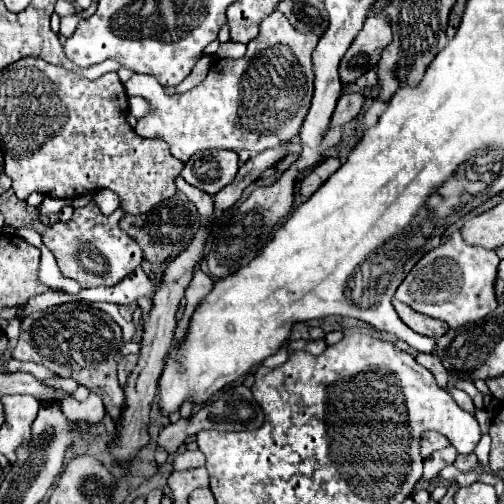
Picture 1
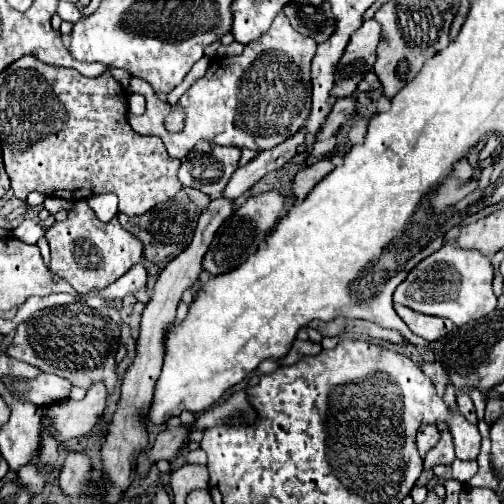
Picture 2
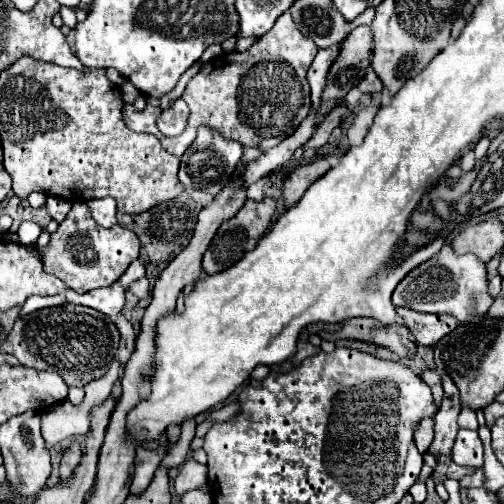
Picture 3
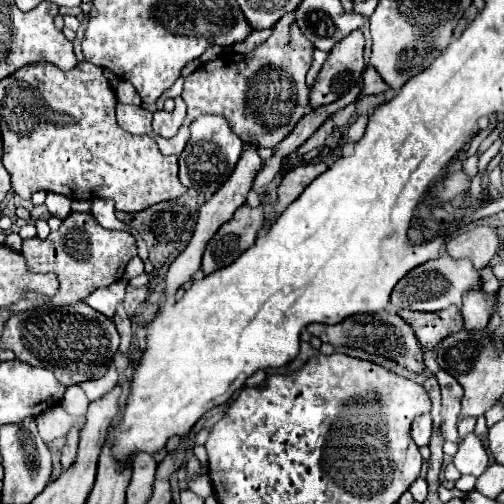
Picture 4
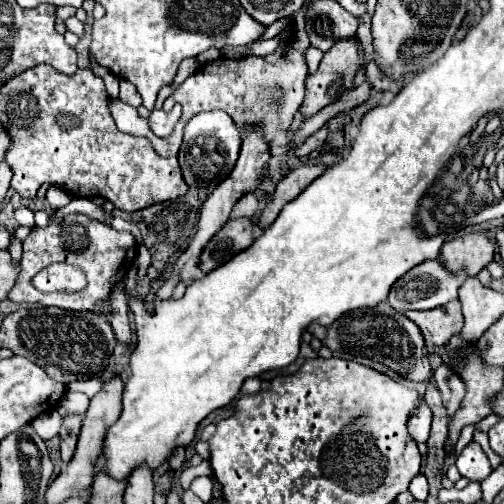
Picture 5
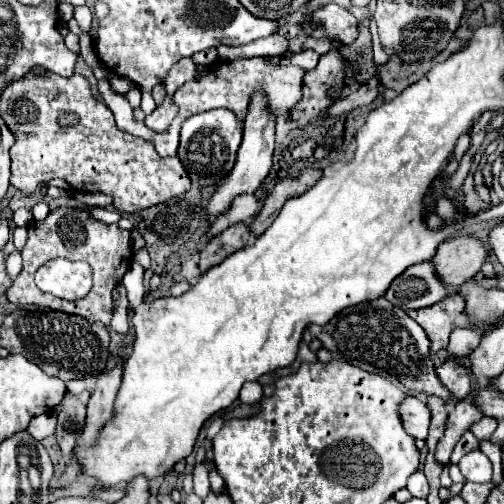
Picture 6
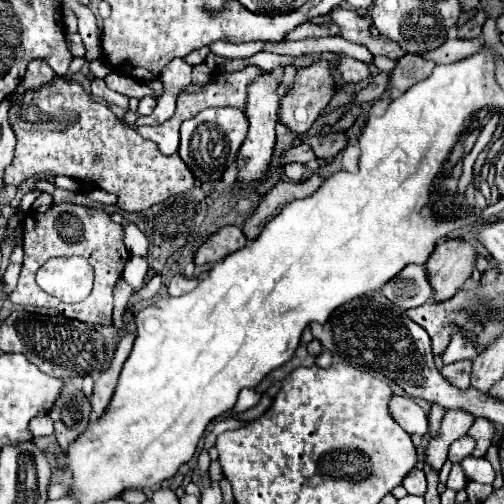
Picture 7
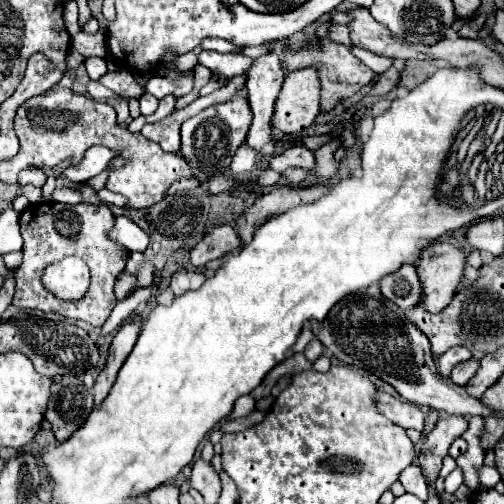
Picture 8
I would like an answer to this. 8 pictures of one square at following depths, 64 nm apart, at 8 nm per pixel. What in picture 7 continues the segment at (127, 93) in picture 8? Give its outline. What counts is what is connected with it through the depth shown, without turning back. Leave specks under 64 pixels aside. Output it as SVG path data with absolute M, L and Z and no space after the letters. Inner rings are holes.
M112 70L106 78L104 78L106 86L110 90L116 90L120 94L126 94L128 98L144 98L144 96L154 96L154 92L144 84L144 82L138 82L138 78L132 78L124 72L118 72L118 70Z

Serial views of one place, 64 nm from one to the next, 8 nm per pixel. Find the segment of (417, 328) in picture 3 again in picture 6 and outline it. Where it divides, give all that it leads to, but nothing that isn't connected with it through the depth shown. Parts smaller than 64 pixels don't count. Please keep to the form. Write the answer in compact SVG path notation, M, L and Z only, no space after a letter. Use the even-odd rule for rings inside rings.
M452 294L438 304L408 310L408 316L414 318L430 338L430 350L438 352L448 346L448 336L456 326L470 326L470 318L466 314L466 300L462 294Z

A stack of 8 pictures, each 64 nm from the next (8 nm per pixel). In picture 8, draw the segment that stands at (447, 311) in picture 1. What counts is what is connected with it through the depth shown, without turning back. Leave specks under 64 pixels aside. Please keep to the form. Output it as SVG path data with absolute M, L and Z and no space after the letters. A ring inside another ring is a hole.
M402 264L396 272L380 280L380 290L400 308L414 308L420 302L420 280L416 276L416 266Z

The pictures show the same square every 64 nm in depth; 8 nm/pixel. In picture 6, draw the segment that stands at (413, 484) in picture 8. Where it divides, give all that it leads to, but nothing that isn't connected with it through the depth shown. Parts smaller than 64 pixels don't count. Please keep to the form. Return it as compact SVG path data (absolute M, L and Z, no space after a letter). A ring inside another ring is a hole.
M422 470L414 472L410 478L408 478L408 484L406 484L408 492L416 498L426 498L428 496L428 482L426 482L426 476Z

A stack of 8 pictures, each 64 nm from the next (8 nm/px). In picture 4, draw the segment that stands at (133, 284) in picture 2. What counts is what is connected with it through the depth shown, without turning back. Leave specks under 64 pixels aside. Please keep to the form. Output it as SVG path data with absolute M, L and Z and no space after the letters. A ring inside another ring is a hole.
M136 256L130 264L128 264L128 268L126 268L126 272L124 272L124 280L132 280L134 276L138 276L138 274L142 274L144 272L144 262Z

